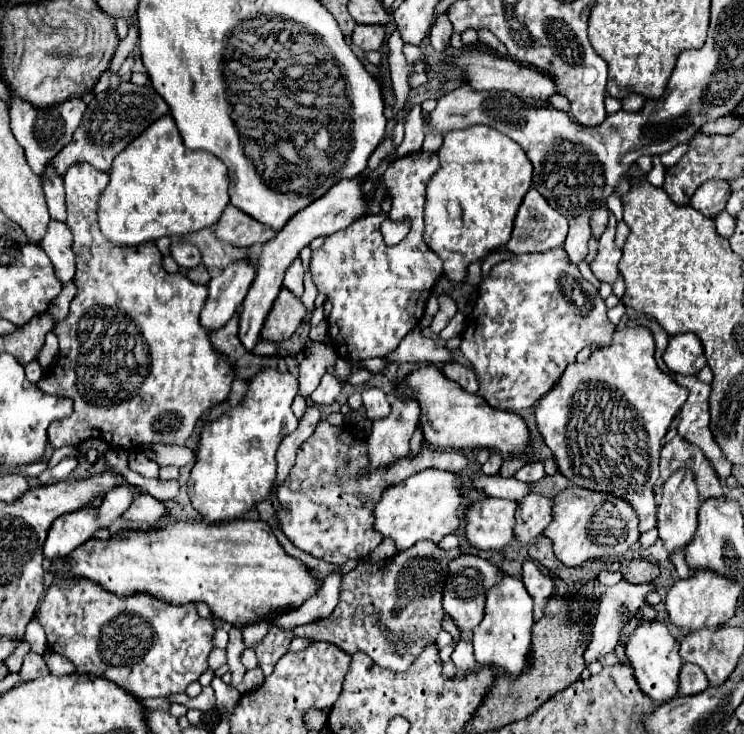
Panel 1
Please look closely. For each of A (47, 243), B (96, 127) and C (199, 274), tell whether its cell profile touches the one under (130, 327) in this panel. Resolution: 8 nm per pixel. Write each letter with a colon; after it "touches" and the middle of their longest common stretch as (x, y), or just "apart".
A: touches (72, 249)
B: touches (86, 163)
C: touches (194, 282)

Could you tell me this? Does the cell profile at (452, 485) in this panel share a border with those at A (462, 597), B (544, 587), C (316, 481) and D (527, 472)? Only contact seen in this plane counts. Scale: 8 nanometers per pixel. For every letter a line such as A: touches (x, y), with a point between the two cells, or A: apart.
A: apart
B: apart
C: touches (397, 483)
D: apart

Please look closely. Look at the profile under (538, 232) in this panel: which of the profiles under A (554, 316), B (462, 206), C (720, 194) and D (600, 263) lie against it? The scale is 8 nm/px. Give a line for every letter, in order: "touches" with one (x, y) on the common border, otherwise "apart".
A: touches (537, 252)
B: touches (515, 217)
C: apart
D: apart

